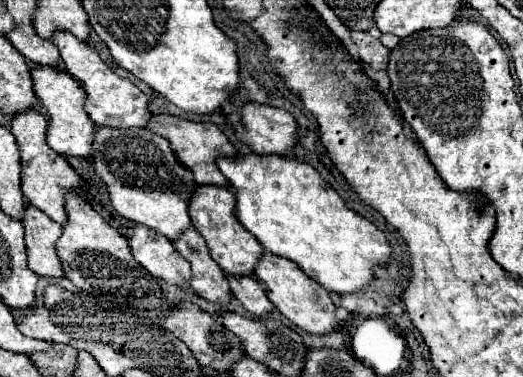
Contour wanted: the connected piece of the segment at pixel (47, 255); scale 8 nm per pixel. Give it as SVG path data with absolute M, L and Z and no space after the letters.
M28 206L22 224L26 228L24 240L30 270L36 272L38 276L62 280L64 270L56 252L56 242L62 236L62 226L50 220L44 212L40 212L34 206Z

